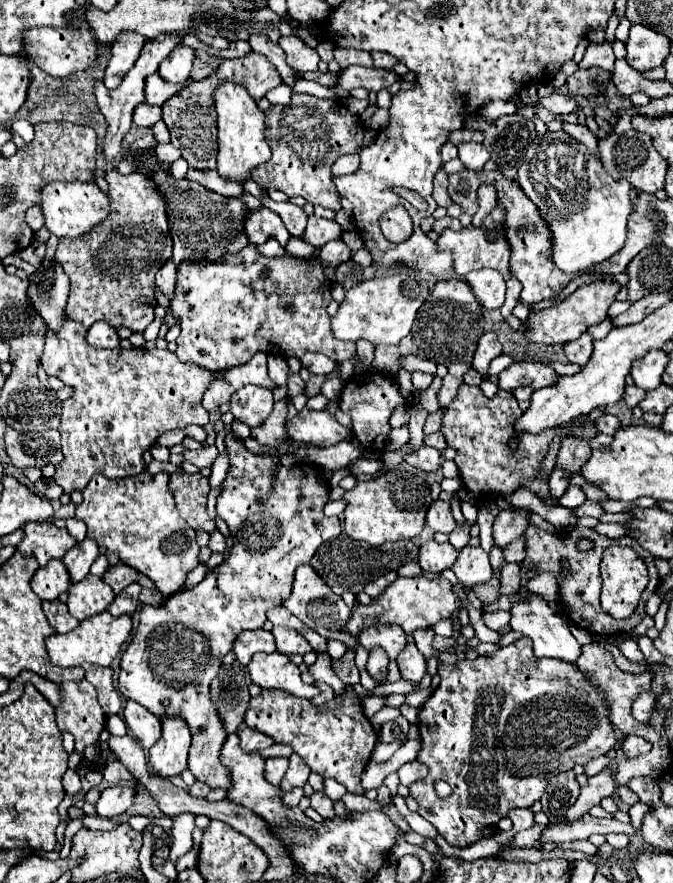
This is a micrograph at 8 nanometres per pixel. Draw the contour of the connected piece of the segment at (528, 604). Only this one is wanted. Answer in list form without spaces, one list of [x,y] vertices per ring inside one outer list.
[[[524,586],[518,588],[516,596],[520,596],[522,602],[512,604],[510,628],[522,632],[524,636],[528,636],[534,642],[534,654],[538,658],[560,658],[560,660],[566,660],[566,662],[576,662],[576,658],[580,656],[580,644],[570,634],[570,628],[562,620],[562,616],[548,606],[548,600],[540,594],[536,594],[536,592],[526,590]]]

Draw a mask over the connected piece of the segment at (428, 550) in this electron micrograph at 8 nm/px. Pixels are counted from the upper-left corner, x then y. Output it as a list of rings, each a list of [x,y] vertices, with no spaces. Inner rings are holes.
[[[428,540],[418,548],[418,564],[430,576],[436,576],[446,568],[452,568],[452,564],[456,562],[456,556],[458,556],[458,550],[450,542],[438,544],[434,540]]]

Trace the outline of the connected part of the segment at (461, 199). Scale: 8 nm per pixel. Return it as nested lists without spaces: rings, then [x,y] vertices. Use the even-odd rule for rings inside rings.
[[[462,170],[462,172],[454,172],[448,176],[448,194],[450,198],[462,208],[462,212],[474,216],[478,210],[478,188],[482,184],[492,184],[496,188],[496,196],[500,202],[500,208],[504,210],[506,218],[502,222],[502,230],[506,236],[506,242],[510,244],[512,256],[510,256],[510,272],[512,276],[516,276],[522,282],[522,302],[524,304],[536,304],[542,300],[550,300],[556,298],[570,280],[576,278],[576,274],[564,274],[562,270],[558,270],[558,266],[552,262],[552,232],[548,228],[548,224],[542,220],[538,206],[534,206],[534,202],[522,192],[520,184],[514,180],[508,180],[502,172],[494,170],[494,172],[474,172],[474,170]],[[458,182],[466,182],[468,184],[468,194],[460,196],[456,194],[456,184]]]

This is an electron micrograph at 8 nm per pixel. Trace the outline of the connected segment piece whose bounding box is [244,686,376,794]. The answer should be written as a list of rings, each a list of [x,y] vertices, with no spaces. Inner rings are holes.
[[[344,686],[340,696],[334,696],[322,706],[316,706],[310,700],[300,700],[286,690],[262,688],[256,698],[250,698],[244,724],[270,736],[276,744],[288,744],[310,766],[310,772],[334,778],[352,794],[364,794],[360,776],[376,746],[376,732],[364,716],[360,696],[352,686]]]

